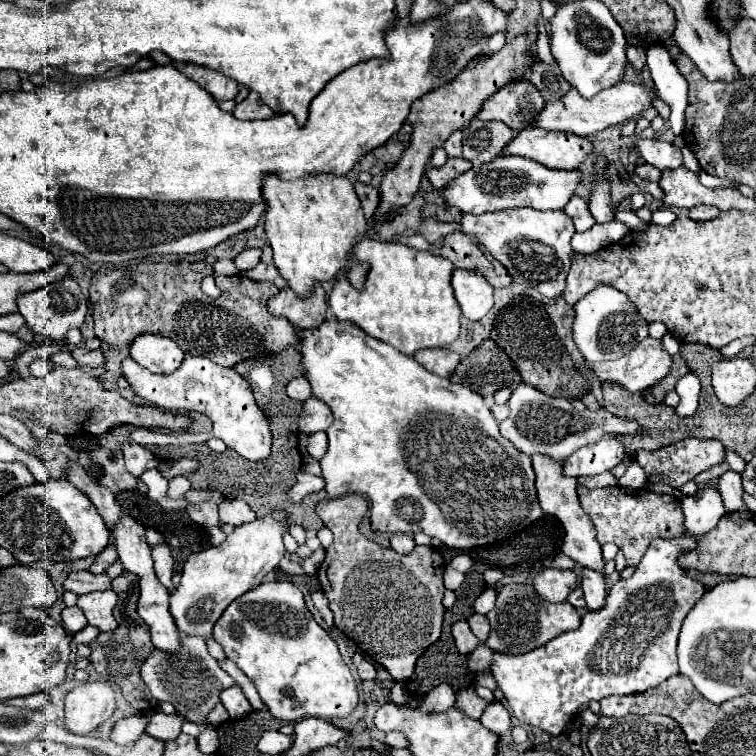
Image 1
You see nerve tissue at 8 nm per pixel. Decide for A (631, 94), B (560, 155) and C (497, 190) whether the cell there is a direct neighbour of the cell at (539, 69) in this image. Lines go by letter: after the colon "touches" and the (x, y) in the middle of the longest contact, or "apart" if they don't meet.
A: touches (559, 98)
B: apart
C: apart

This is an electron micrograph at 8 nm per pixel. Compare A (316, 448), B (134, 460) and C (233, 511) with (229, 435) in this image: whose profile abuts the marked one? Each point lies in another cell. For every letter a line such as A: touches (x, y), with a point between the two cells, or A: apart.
A: apart
B: touches (140, 444)
C: apart

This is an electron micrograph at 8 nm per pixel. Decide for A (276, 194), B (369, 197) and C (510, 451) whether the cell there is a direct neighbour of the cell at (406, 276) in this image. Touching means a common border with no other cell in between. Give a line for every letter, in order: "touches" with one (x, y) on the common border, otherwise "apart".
A: touches (353, 247)
B: apart
C: touches (374, 338)

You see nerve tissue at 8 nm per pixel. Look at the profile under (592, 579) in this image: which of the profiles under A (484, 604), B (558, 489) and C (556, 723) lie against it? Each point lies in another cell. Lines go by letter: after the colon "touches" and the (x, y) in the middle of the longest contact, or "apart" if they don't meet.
A: apart
B: touches (591, 569)
C: touches (599, 607)

